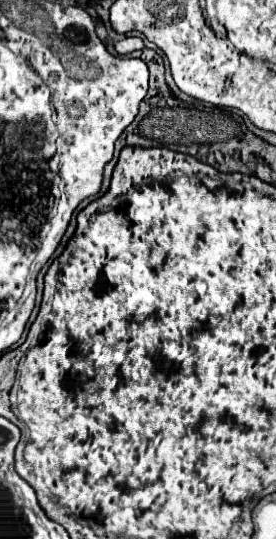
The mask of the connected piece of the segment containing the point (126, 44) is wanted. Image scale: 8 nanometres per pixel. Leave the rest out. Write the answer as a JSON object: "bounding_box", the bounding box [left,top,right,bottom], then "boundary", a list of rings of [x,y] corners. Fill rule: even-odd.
{"bounding_box":[114,37,144,55],"boundary":[[[126,37],[126,39],[118,41],[114,47],[116,47],[116,51],[120,55],[128,55],[128,53],[132,53],[136,49],[144,49],[144,41],[140,37]]]}

